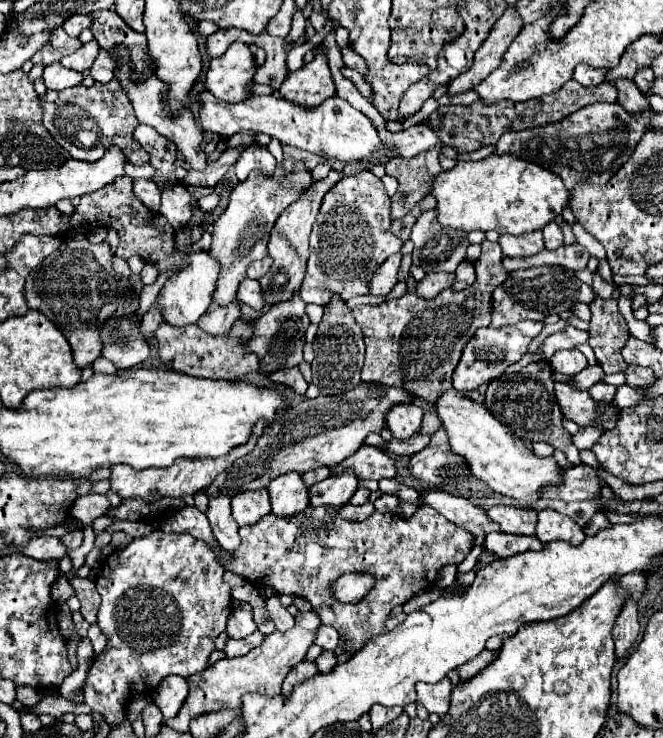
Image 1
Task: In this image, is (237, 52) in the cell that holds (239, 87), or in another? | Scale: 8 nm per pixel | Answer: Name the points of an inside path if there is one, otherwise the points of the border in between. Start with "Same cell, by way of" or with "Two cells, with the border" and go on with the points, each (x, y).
Same cell, by way of (237, 71)

